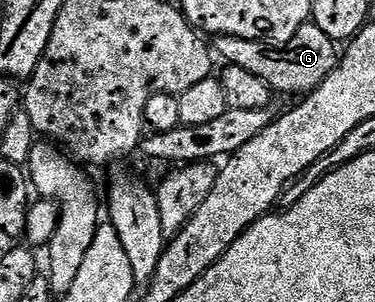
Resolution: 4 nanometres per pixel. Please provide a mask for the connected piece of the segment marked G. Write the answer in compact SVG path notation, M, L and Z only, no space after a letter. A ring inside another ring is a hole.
M312 22L299 26L299 30L295 30L295 38L291 38L286 44L276 45L264 40L218 36L212 41L211 48L220 59L221 56L225 59L226 65L240 66L247 70L247 74L255 74L255 78L266 80L274 93L314 92L329 77L339 59L338 45Z

